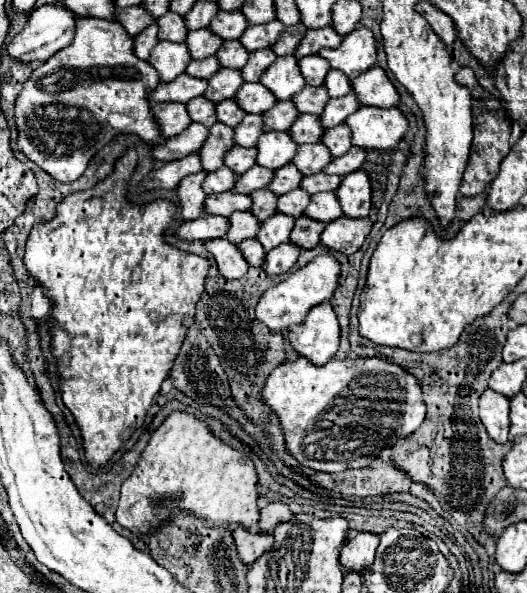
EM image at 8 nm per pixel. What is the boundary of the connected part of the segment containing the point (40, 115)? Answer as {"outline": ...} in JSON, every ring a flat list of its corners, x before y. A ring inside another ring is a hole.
{"outline":[[80,18,76,22,76,36,72,44,56,52,46,64,38,66,16,100,16,124,20,132,18,148,52,178,60,182,74,182,84,174,90,158,118,132,118,128,108,124,110,112,134,118,134,124,126,126,122,132,138,134,148,144,160,144,162,132,150,112,150,92,156,90,158,84,160,78,156,68,132,52,132,36,128,36,120,24,96,18]]}

